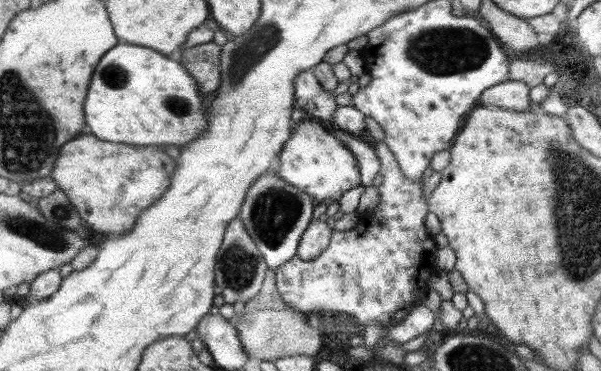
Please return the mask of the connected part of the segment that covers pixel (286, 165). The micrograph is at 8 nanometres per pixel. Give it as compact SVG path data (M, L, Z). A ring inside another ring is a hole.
M306 120L294 124L293 134L289 136L287 143L283 145L280 152L279 170L275 171L283 180L298 188L301 192L306 192L315 201L316 204L323 202L325 199L330 198L333 201L339 201L341 195L347 192L350 188L362 189L360 168L355 160L352 152L345 148L341 142L330 134L321 124L317 121Z

